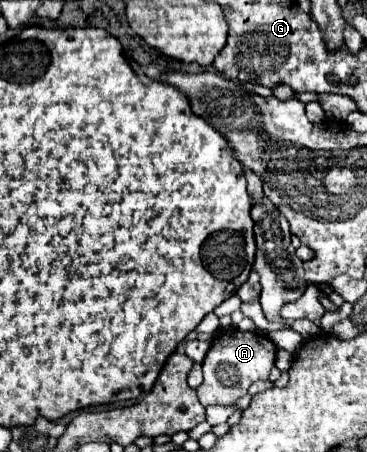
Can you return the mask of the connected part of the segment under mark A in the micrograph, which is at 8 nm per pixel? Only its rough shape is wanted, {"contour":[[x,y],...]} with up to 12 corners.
{"contour":[[233,330],[203,360],[204,407],[229,406],[275,366],[275,344]]}

